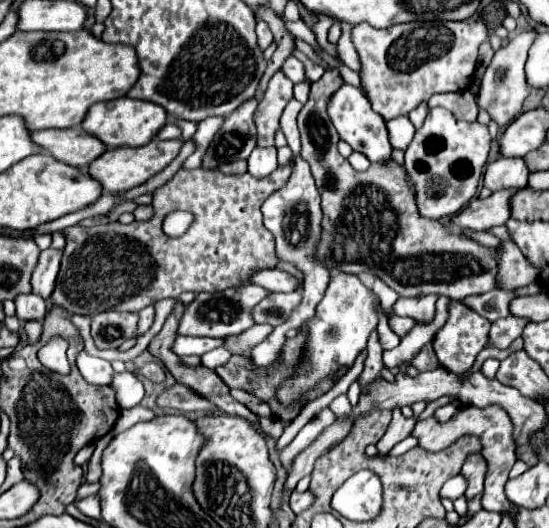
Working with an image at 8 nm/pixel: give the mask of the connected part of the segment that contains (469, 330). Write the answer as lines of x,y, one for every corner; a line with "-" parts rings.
453,300
449,306
449,320
433,338
433,350
435,350
441,366
451,370
453,374
459,374
459,376
469,372
475,364
477,354
487,344
487,330
489,330
489,320
485,320
483,316
479,316
477,312
473,312
465,304

